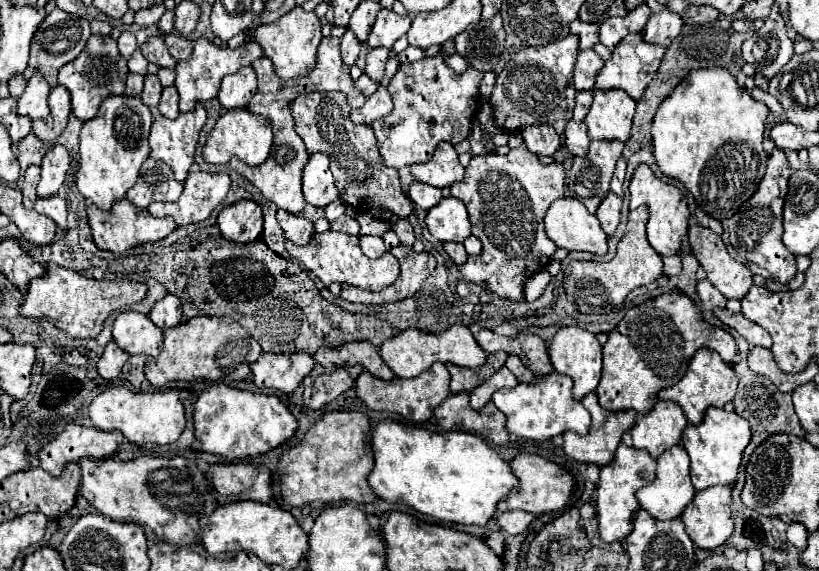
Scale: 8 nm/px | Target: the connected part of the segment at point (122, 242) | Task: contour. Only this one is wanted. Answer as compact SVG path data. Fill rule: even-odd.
M126 197L116 201L116 205L112 205L112 209L108 209L108 211L102 211L100 207L88 203L86 213L88 213L88 223L90 223L90 229L92 229L94 243L100 249L108 249L112 253L120 253L124 249L130 249L130 247L136 247L136 245L142 245L142 243L160 241L176 229L176 223L172 221L172 217L156 219L148 213L148 209L140 209L140 207L132 205Z

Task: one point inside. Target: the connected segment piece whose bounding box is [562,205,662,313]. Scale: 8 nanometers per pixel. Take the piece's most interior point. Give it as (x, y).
(597, 286)

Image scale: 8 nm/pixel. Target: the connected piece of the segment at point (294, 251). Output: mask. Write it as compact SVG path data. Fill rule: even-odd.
M324 231L324 233L314 233L310 243L304 247L292 245L292 241L284 241L288 253L292 259L300 261L306 265L306 269L310 269L326 287L334 281L338 283L348 283L348 285L356 285L360 289L368 289L368 291L380 291L388 285L392 285L398 277L398 261L396 257L392 257L390 253L384 253L384 257L380 259L368 259L364 257L364 253L360 251L358 245L358 237L352 237L348 233L336 233L336 231Z

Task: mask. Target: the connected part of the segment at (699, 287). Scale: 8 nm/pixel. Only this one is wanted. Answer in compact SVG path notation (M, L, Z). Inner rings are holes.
M698 279L696 283L696 293L702 299L702 307L704 309L716 309L716 307L726 307L726 297L708 281L708 279Z

